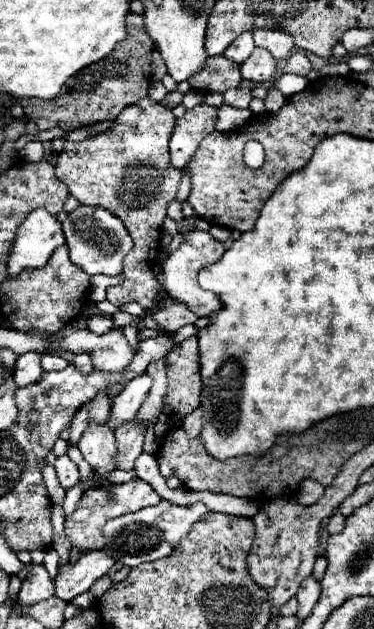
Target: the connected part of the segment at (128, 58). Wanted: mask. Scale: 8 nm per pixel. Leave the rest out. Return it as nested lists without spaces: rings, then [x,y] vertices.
[[[146,29],[134,31],[124,41],[120,41],[120,45],[116,45],[116,49],[108,57],[104,57],[104,61],[88,65],[88,69],[80,69],[76,77],[70,77],[66,85],[68,89],[64,89],[60,97],[54,97],[52,101],[24,97],[20,99],[20,105],[24,107],[26,117],[38,125],[38,129],[60,127],[64,131],[74,131],[92,123],[102,123],[108,119],[112,121],[124,107],[134,105],[142,97],[148,97],[148,87],[152,83],[152,51],[154,43],[148,37]]]

